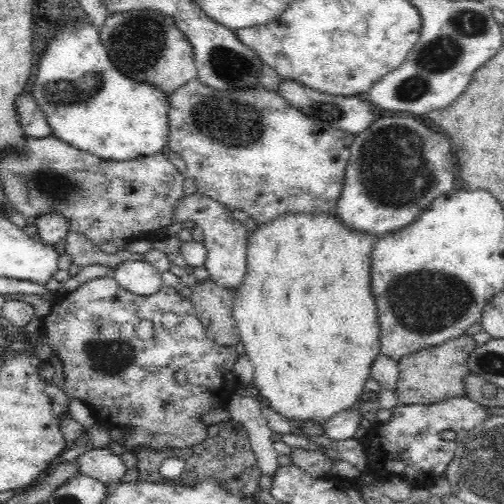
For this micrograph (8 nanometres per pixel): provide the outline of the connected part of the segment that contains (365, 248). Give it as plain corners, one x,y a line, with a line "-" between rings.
288,212
288,214
282,214
282,216
274,218
274,220
270,220
268,224
260,224
247,238
246,274
242,284
237,289
232,317
240,334
240,343
243,344
245,349
244,355
248,357
254,370
251,388
261,401
267,403
267,406
274,412
288,420
288,423
294,424
294,427
308,420
314,425
324,425
327,420
330,420
338,412
350,409
354,402
359,399
362,390
364,390
364,384
369,378
369,371
374,360
376,360
376,356
381,354
380,326
376,308
374,308
376,302
370,290
370,254
375,241
376,238
367,232
346,228
337,216
331,216
331,213
326,212

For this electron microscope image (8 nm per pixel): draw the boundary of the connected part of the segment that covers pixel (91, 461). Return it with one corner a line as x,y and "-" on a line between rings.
91,448
74,461
78,463
78,472
105,484
120,481
127,470
120,455
106,448

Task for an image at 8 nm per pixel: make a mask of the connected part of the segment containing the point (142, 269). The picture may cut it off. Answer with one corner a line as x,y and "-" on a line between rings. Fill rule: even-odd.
126,260
111,275
121,288
137,296
155,295
163,288
160,271
148,261

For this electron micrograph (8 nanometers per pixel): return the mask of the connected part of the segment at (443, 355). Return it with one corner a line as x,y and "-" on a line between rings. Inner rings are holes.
467,335
447,340
442,344
421,349
419,352
404,356
397,363
399,379
395,392
401,404
436,404
450,398
466,397
464,376
470,371
467,364
477,342

